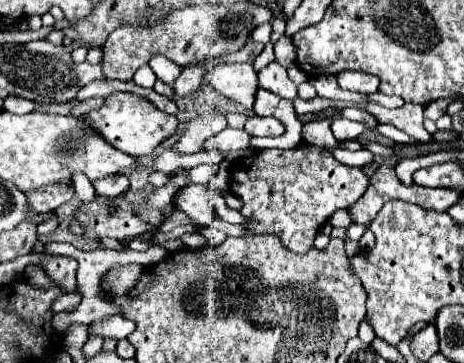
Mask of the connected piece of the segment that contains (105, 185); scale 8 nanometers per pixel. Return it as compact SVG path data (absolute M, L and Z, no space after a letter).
M114 175L114 177L108 177L108 179L94 181L96 193L104 195L104 197L118 197L124 191L128 191L128 187L130 187L128 175Z

